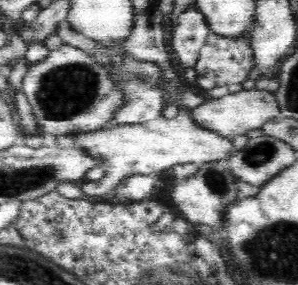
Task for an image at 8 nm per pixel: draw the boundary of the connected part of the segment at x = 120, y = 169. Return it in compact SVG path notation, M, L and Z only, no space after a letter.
M179 107L177 116L172 119L158 117L140 125L115 124L104 130L80 133L78 136L72 136L72 139L85 153L102 162L104 177L100 181L80 182L80 187L86 195L96 197L110 195L110 191L114 191L118 183L122 183L122 179L126 177L151 175L156 171L168 170L172 165L226 160L226 155L230 156L232 151L230 139L220 137L216 131L202 129L183 107Z

